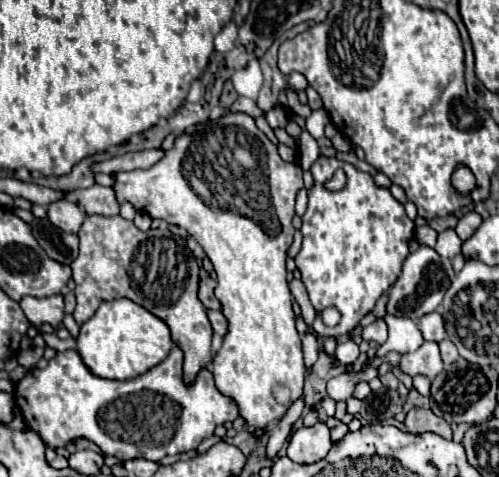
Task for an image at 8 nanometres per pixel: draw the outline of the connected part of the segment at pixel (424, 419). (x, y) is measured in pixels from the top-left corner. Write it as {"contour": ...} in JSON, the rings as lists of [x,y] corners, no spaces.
{"contour":[[[412,406],[404,420],[408,432],[422,434],[422,432],[434,432],[446,440],[452,440],[452,430],[444,418],[438,418],[430,408]]]}

